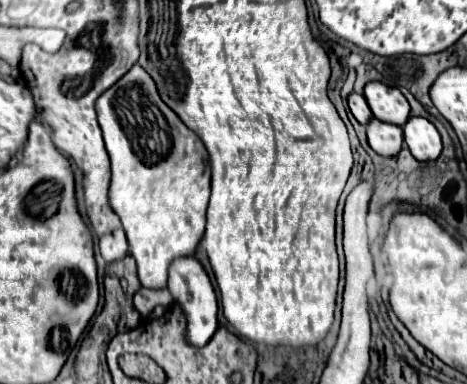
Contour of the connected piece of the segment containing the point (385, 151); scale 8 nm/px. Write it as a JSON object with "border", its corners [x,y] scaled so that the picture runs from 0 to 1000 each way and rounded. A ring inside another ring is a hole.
{"border":[[[797,305],[784,326],[784,352],[792,383],[818,409],[844,409],[861,388],[861,336]]]}

